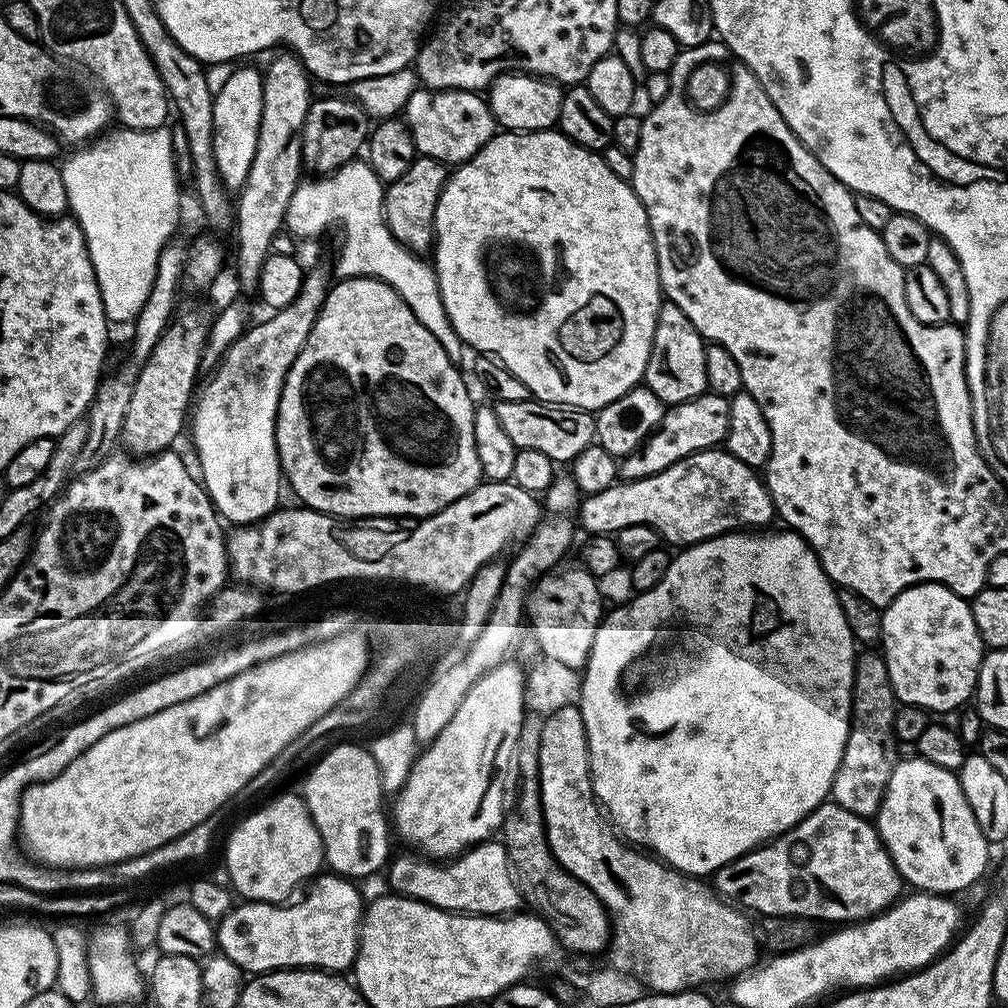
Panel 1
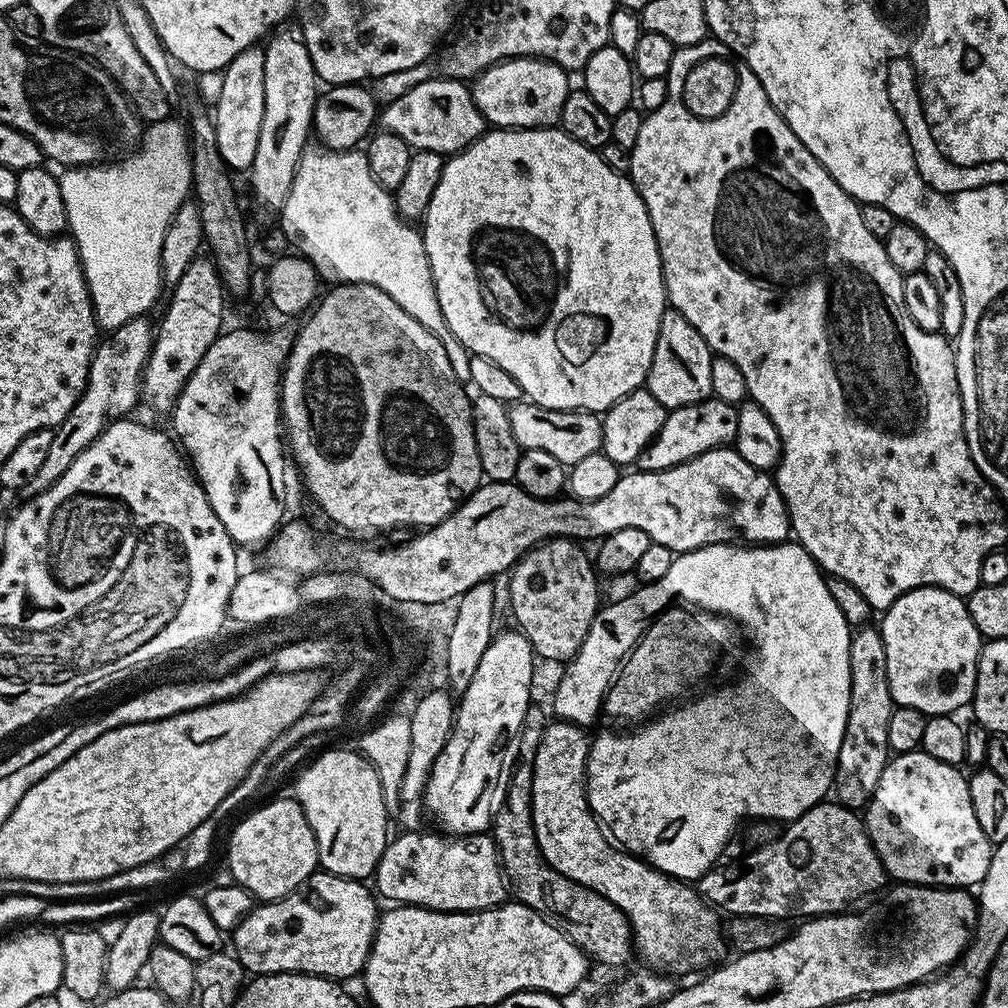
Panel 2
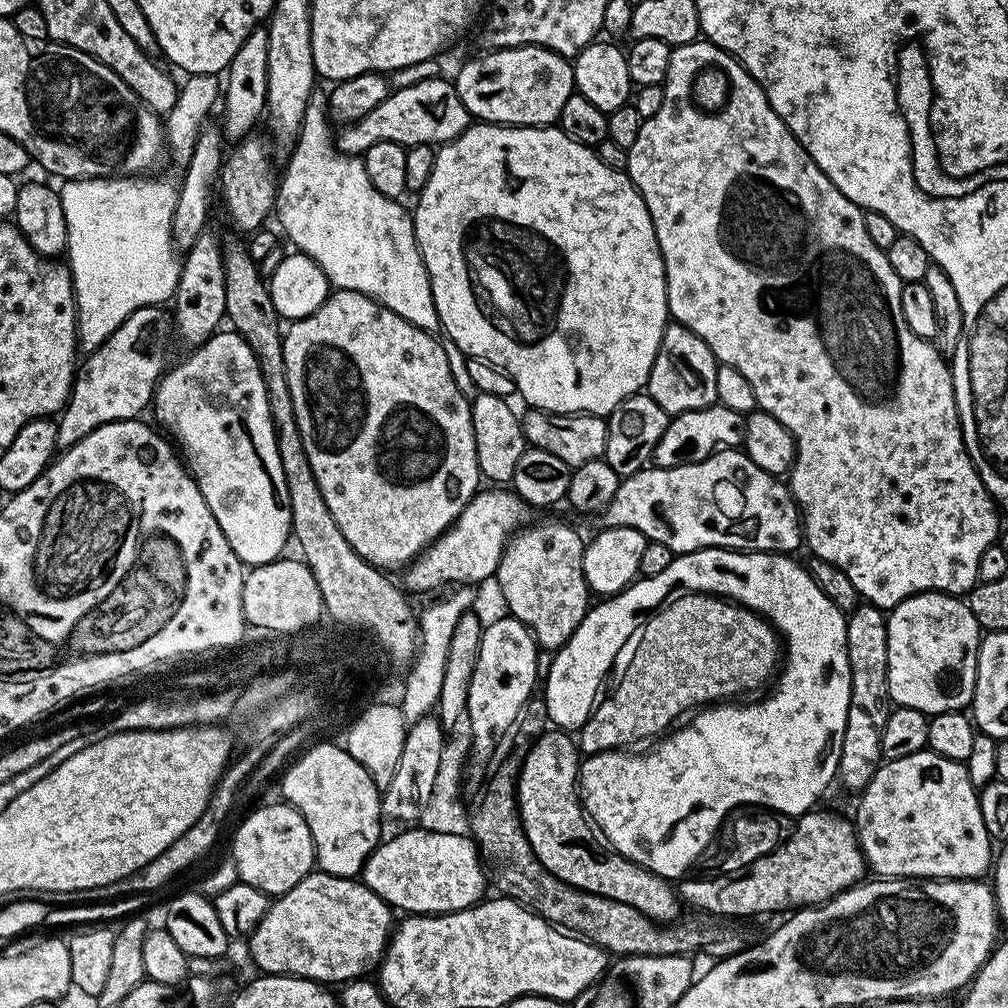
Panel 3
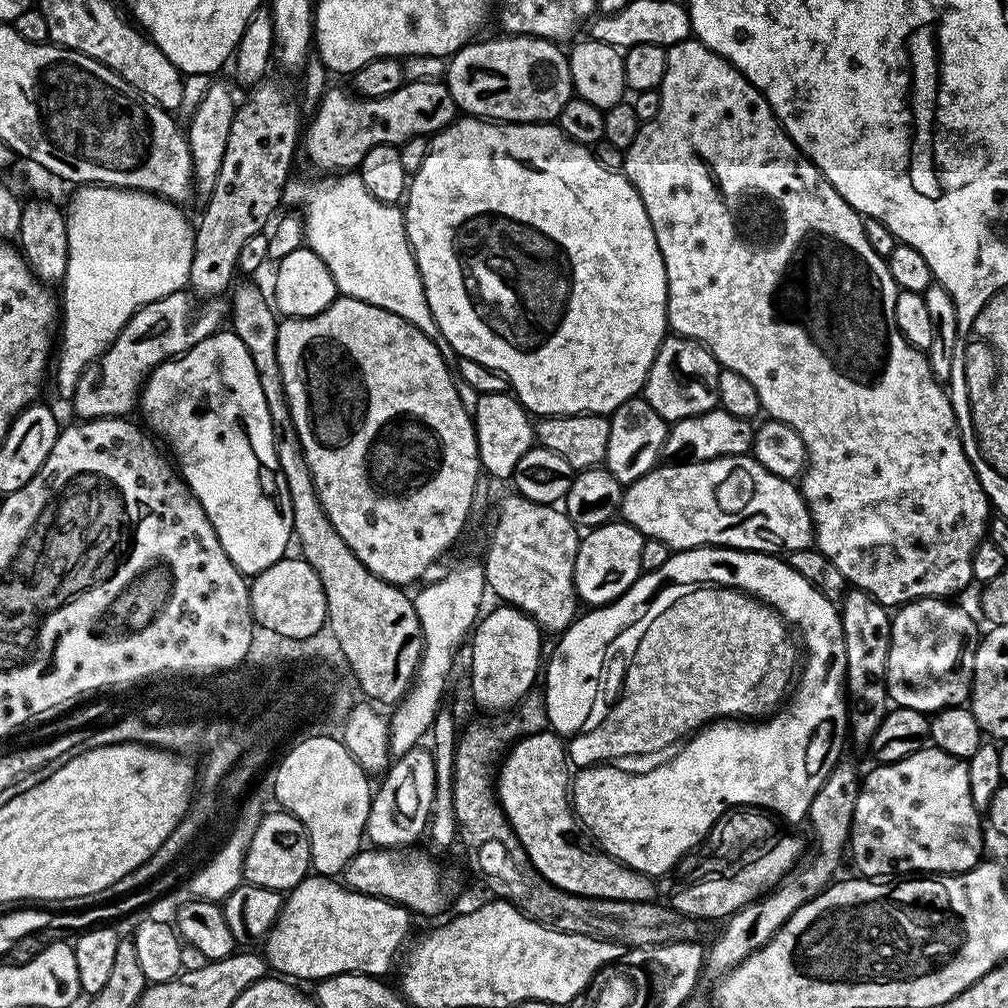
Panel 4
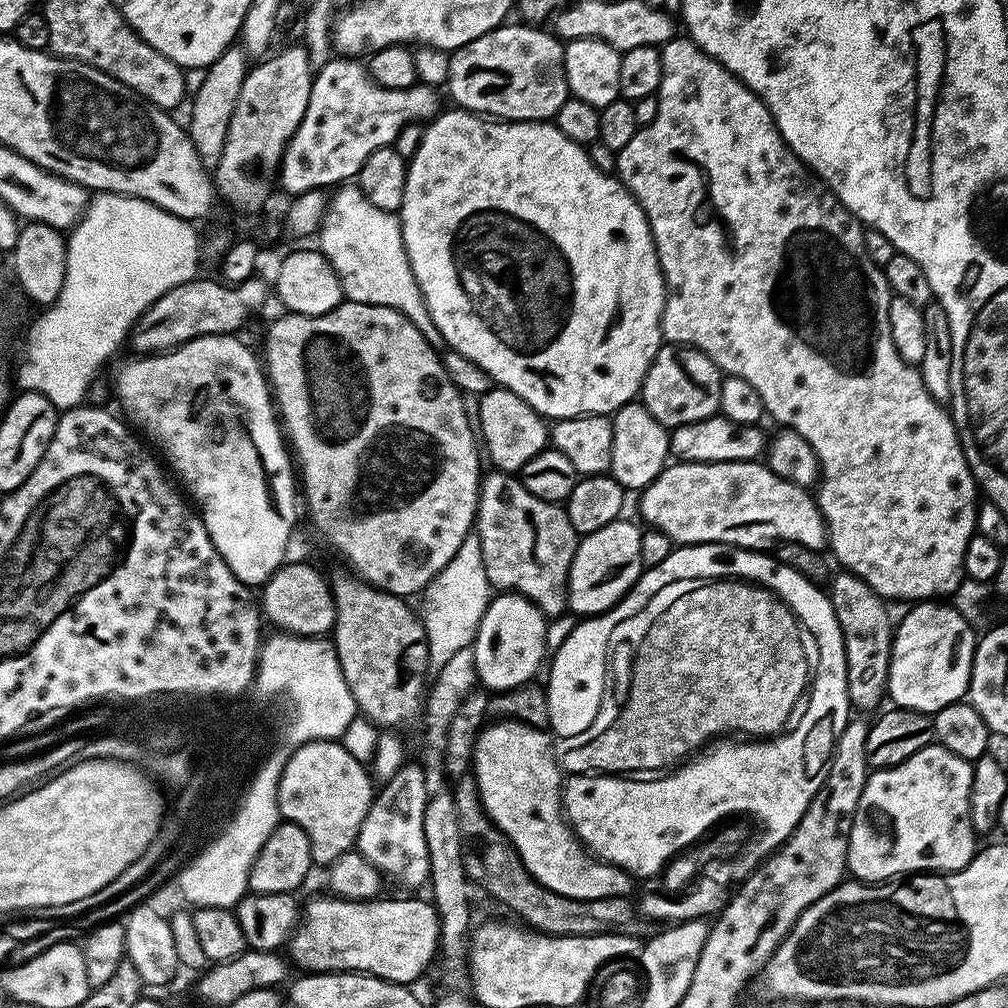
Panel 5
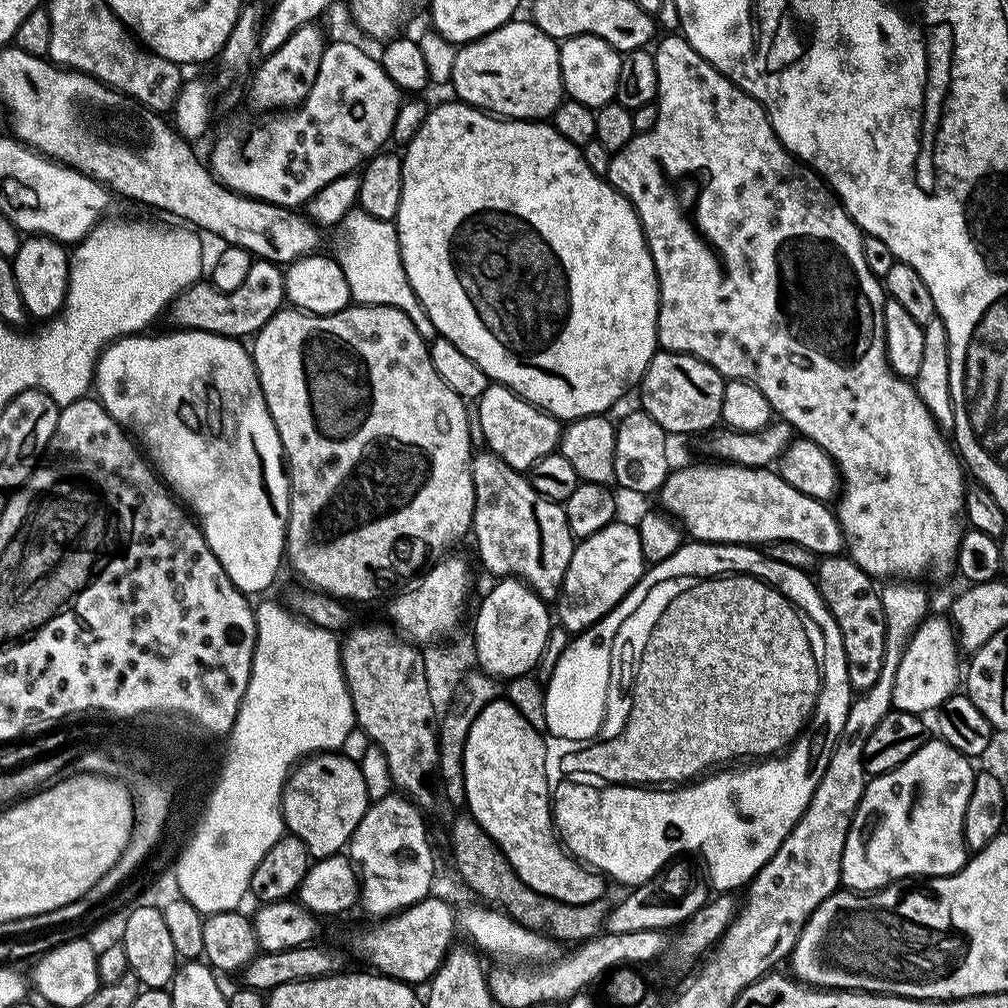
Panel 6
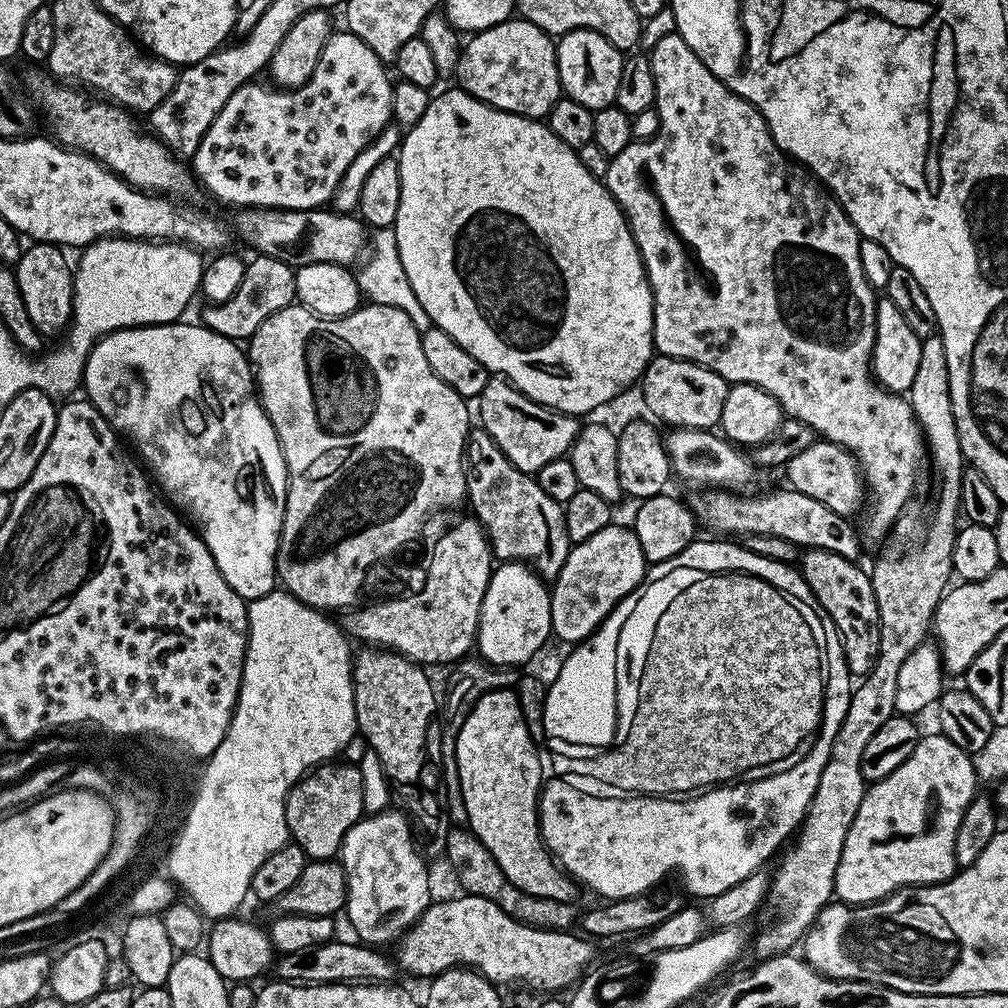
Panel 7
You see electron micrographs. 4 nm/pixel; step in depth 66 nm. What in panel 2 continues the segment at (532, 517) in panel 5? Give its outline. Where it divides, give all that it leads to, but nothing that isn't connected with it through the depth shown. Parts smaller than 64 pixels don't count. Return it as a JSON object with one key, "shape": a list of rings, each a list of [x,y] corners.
{"shape":[[[553,538],[543,541],[524,553],[510,569],[508,580],[508,600],[512,603],[512,616],[516,619],[515,627],[524,633],[530,642],[533,653],[544,660],[571,661],[578,654],[586,634],[590,630],[590,622],[594,622],[596,613],[602,607],[600,588],[596,585],[597,569],[593,561],[583,552],[577,541],[567,538]]]}

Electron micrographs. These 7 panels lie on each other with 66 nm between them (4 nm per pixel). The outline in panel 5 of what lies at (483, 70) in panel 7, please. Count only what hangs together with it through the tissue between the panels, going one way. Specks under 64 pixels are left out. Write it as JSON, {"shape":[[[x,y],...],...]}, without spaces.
{"shape":[[[513,22],[500,25],[493,31],[487,32],[481,38],[474,39],[466,45],[456,49],[451,55],[450,62],[450,74],[448,75],[448,82],[446,85],[447,91],[450,90],[450,94],[454,101],[452,101],[457,107],[463,108],[465,111],[474,112],[476,115],[483,115],[488,118],[497,118],[506,122],[514,120],[518,121],[534,121],[539,120],[541,122],[549,121],[553,119],[558,110],[562,108],[562,104],[570,98],[568,91],[568,83],[565,78],[564,68],[564,49],[563,43],[553,34],[546,33],[530,24],[519,22],[520,24],[512,24]]]}

